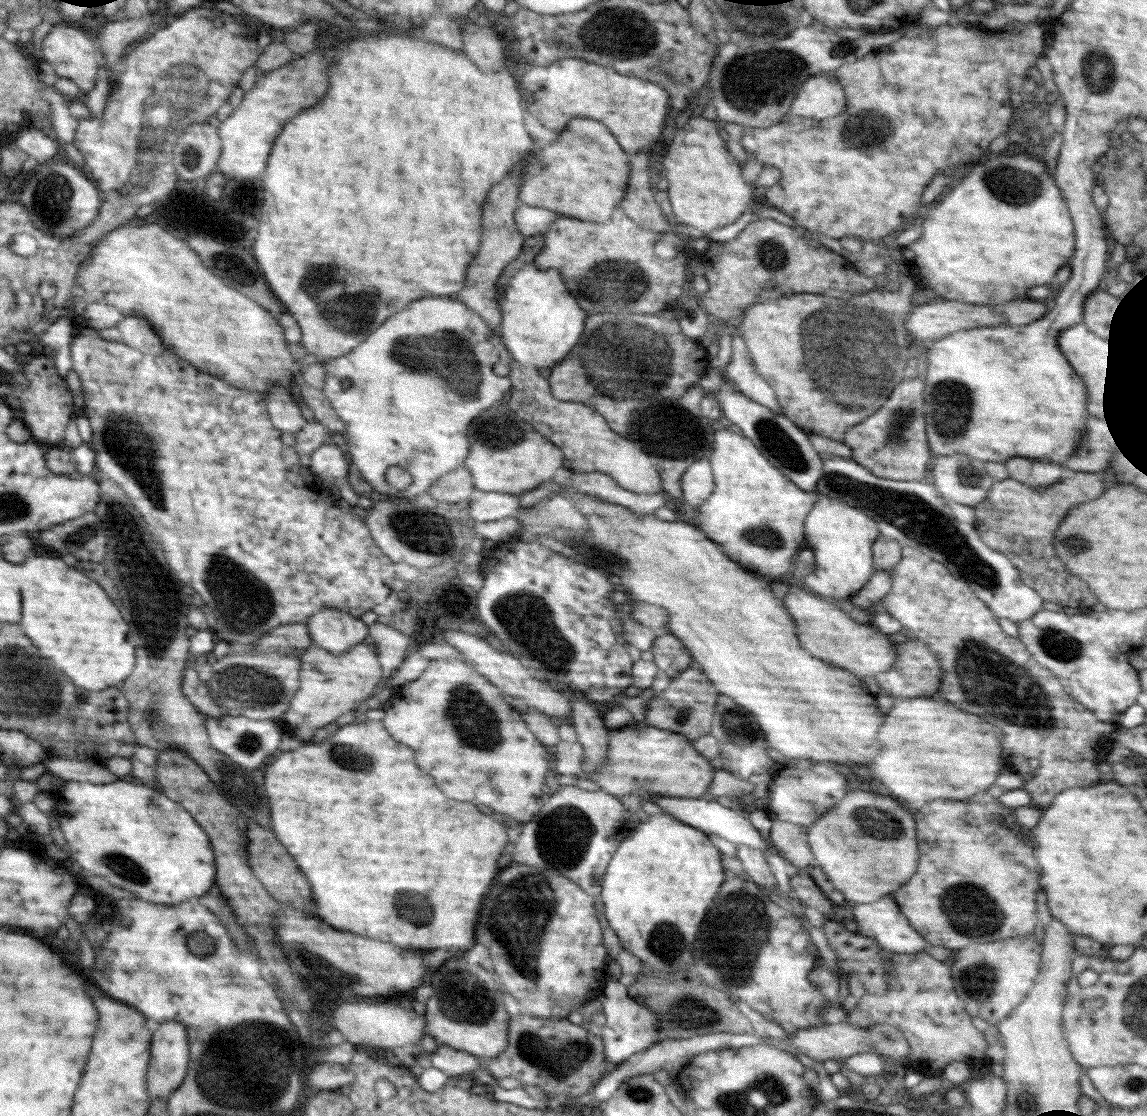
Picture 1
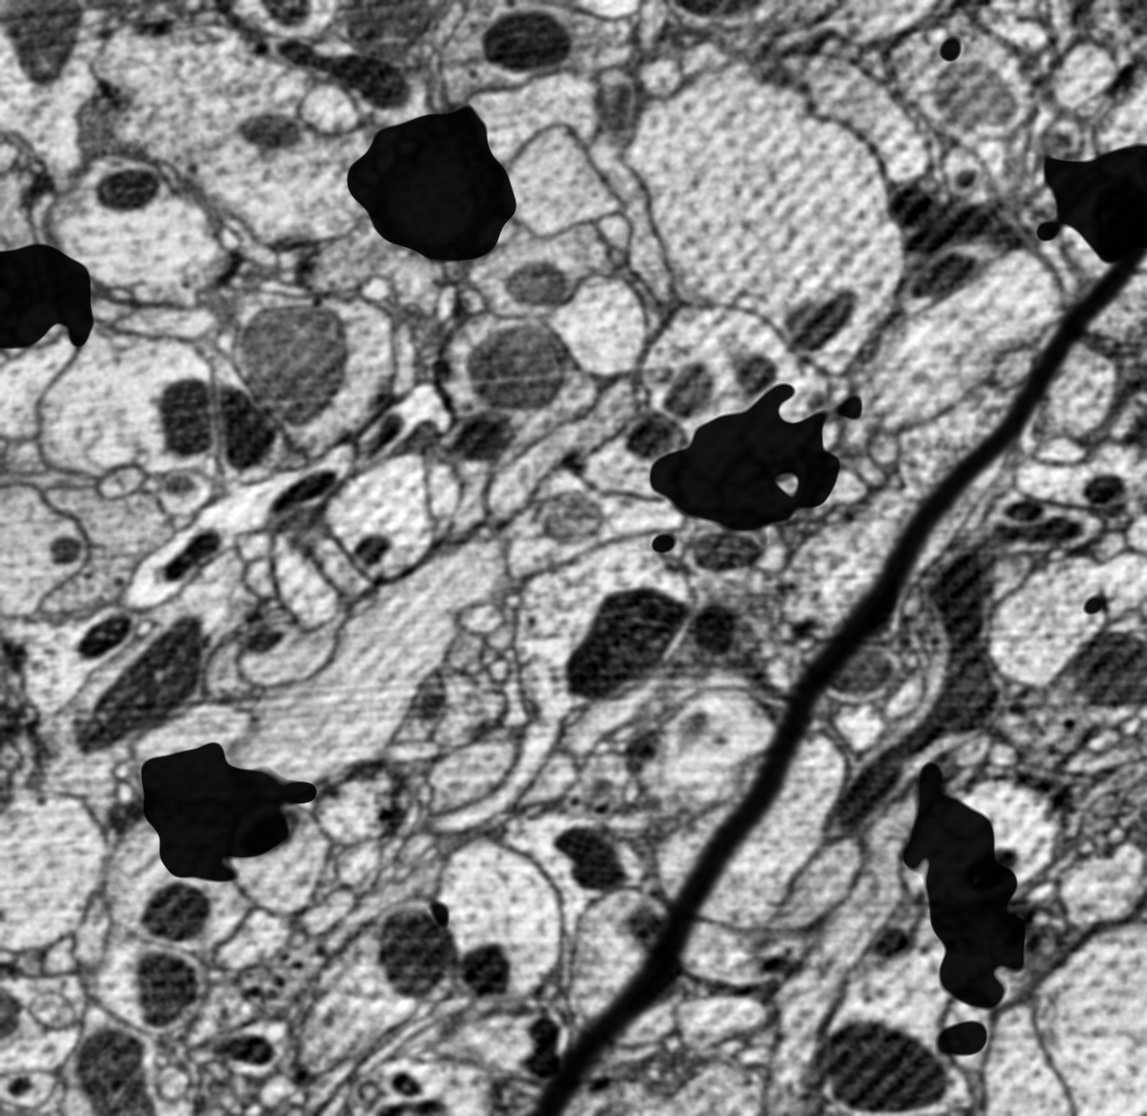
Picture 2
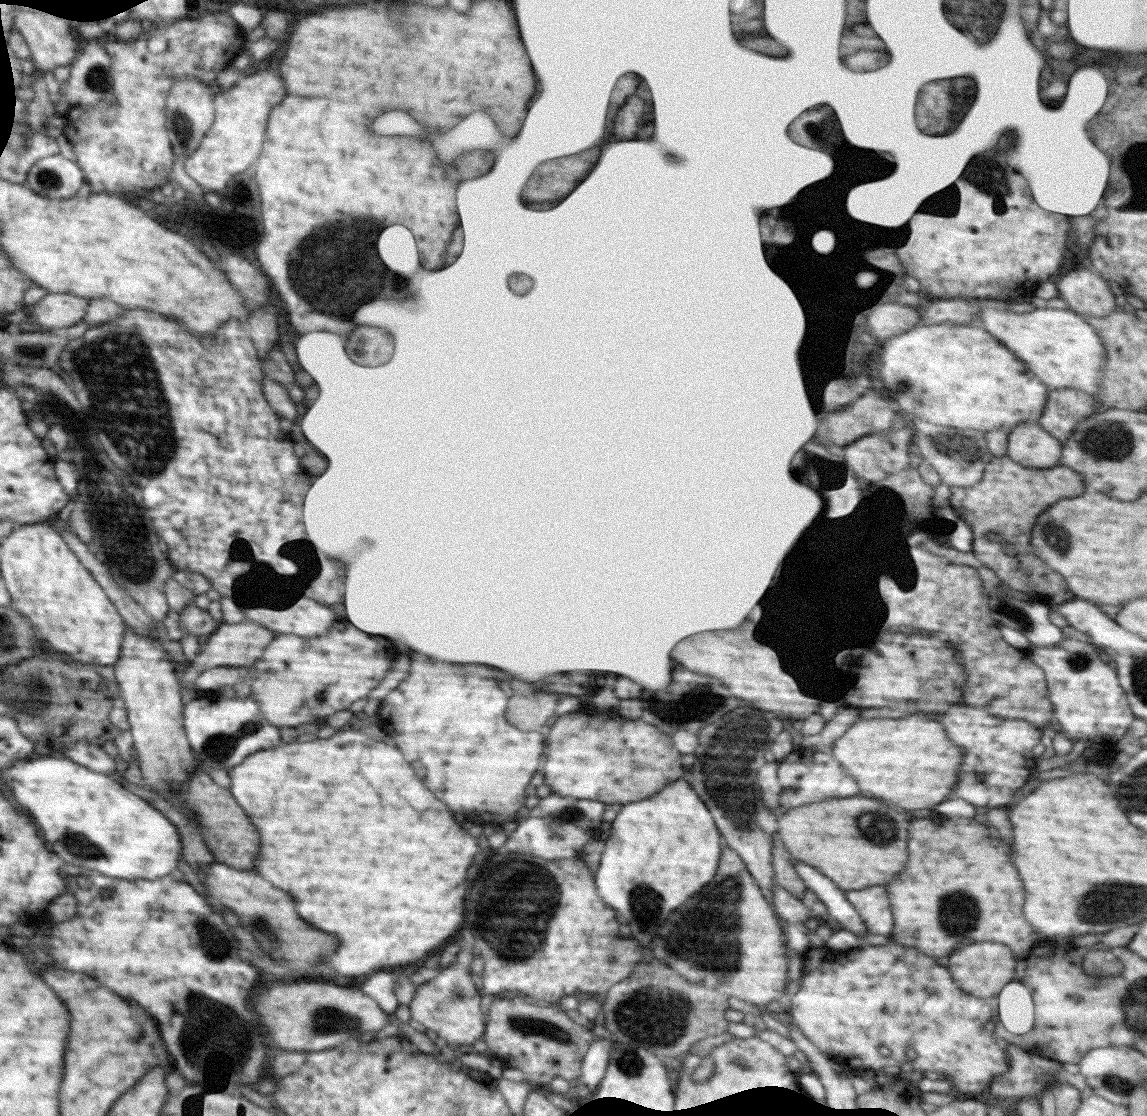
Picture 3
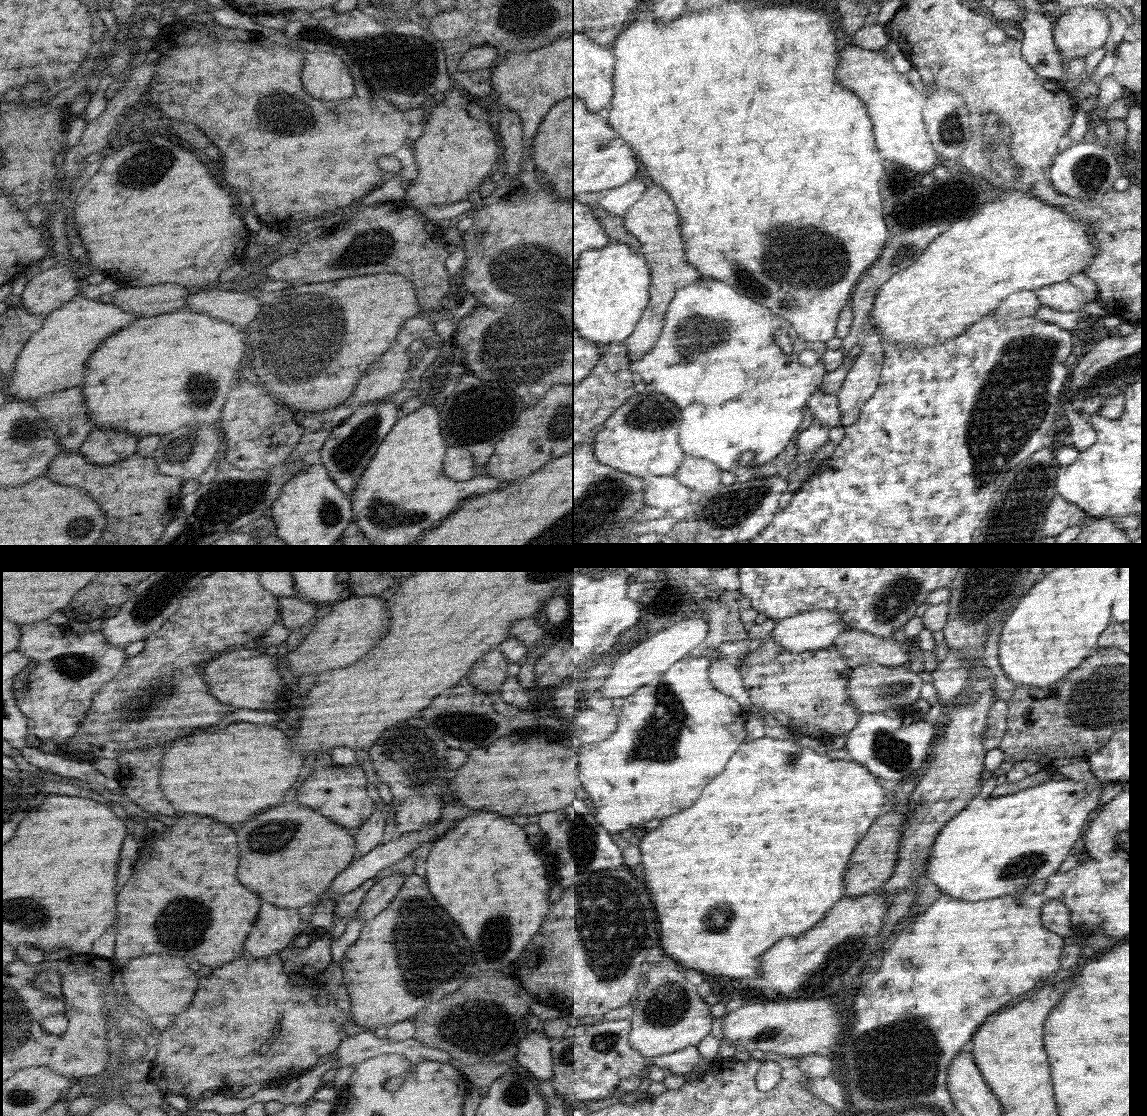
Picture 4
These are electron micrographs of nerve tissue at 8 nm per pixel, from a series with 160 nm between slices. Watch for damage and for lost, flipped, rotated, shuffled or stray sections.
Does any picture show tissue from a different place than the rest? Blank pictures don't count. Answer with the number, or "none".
none

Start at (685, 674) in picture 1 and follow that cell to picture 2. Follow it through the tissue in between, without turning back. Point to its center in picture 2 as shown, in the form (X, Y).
(468, 711)

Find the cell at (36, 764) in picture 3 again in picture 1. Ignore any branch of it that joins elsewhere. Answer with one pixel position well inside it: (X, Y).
(123, 832)

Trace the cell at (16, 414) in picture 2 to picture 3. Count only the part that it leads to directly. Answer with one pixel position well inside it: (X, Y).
(1061, 347)

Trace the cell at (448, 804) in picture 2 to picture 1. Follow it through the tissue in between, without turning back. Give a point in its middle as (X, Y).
(642, 761)

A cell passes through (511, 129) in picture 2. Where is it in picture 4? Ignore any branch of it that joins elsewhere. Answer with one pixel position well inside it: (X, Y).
(528, 84)

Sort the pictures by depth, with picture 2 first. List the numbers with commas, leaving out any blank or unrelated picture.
2, 1, 4, 3

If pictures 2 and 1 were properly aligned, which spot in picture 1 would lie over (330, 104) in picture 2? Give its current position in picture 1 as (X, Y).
(818, 103)

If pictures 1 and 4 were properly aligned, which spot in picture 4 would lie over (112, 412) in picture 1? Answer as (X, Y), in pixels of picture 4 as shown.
(1028, 397)

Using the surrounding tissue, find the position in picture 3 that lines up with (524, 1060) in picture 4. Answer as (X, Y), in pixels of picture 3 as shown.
(625, 1047)

